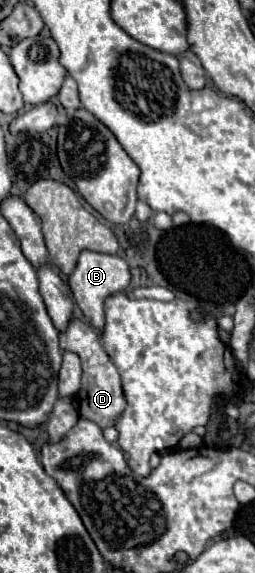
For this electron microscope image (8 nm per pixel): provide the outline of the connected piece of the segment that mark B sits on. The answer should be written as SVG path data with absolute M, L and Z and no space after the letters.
M82 251L76 269L70 273L68 277L72 295L78 303L78 307L82 309L84 317L88 319L88 323L92 323L96 329L104 327L104 299L112 293L124 291L130 283L130 269L126 265L126 261L118 255L106 255L106 253L98 253L98 251Z

